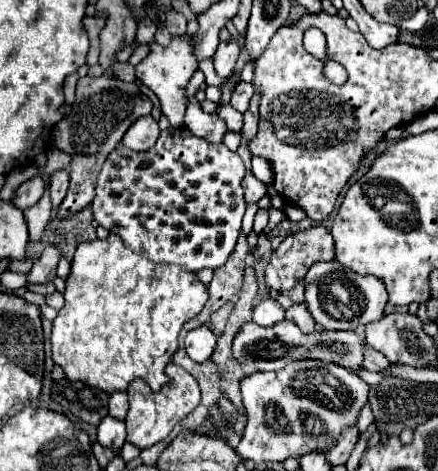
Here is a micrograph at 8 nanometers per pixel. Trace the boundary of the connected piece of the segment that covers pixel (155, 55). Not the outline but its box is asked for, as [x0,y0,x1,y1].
[135,34,197,128]

